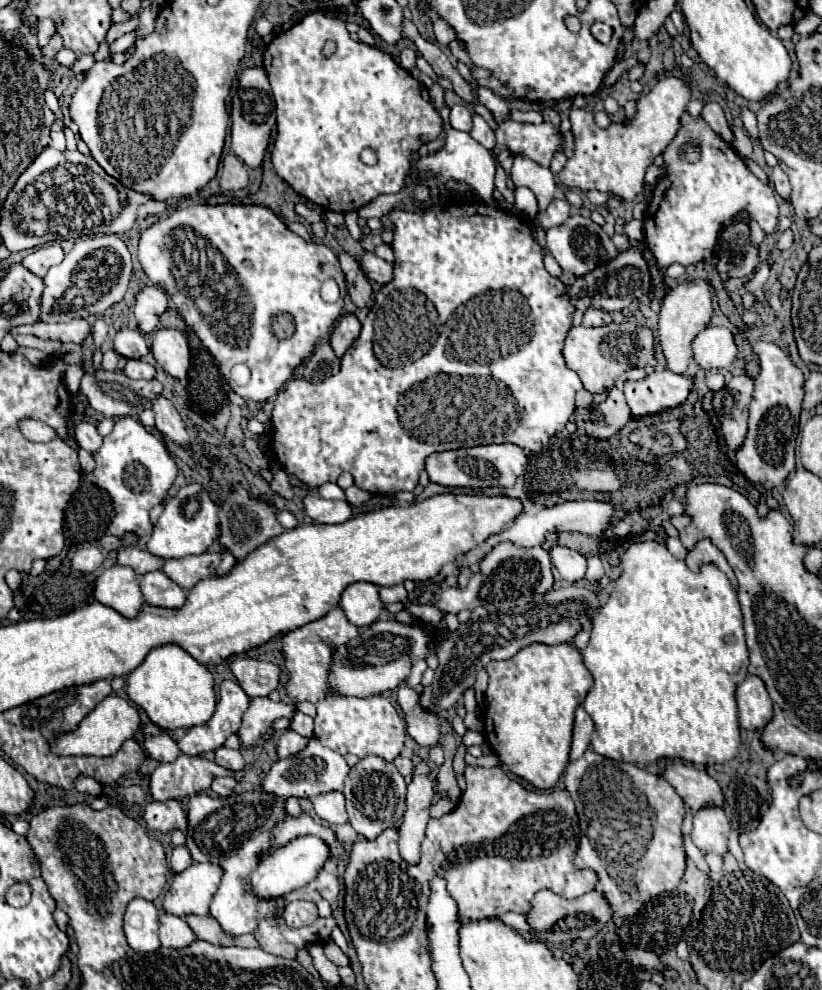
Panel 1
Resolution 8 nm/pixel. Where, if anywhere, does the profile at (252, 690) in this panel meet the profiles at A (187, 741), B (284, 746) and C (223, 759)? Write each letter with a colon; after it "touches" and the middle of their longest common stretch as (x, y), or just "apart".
A: touches (242, 689)
B: apart
C: apart

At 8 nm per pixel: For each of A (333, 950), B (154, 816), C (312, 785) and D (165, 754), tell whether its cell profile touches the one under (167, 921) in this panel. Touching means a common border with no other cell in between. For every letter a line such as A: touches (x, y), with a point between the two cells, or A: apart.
A: apart
B: apart
C: apart
D: apart

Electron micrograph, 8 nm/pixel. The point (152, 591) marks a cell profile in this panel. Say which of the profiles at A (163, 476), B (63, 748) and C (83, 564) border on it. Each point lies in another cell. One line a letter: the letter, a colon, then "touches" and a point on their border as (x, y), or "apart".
A: apart
B: apart
C: apart

